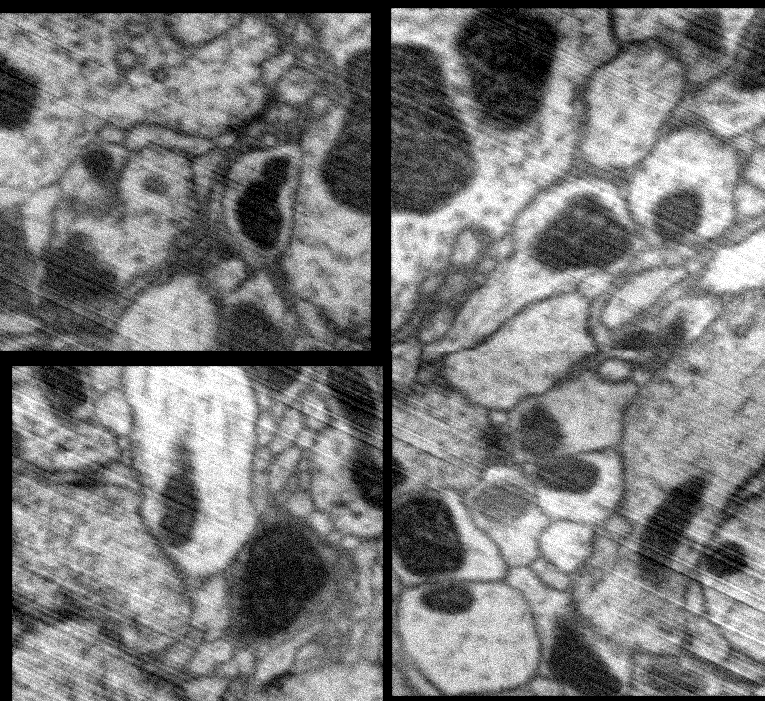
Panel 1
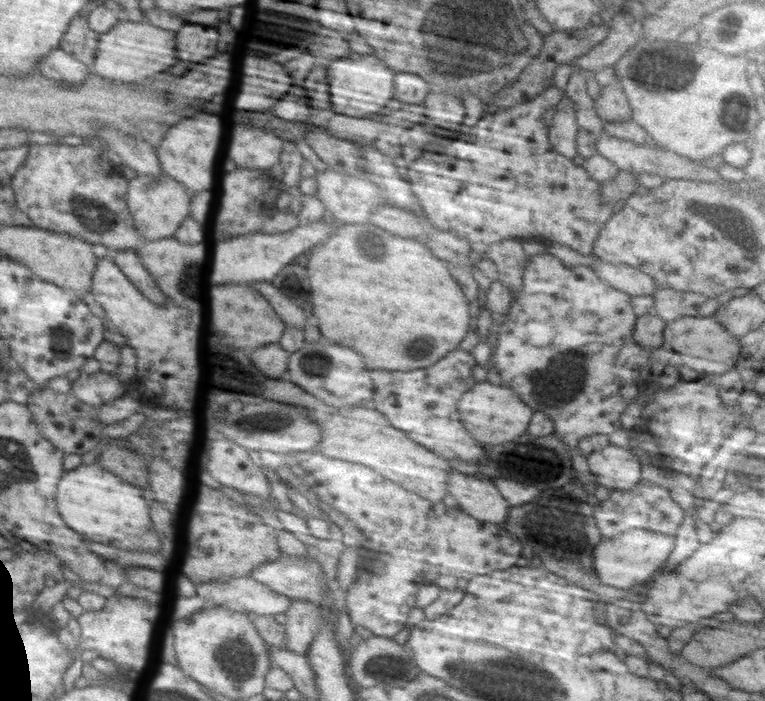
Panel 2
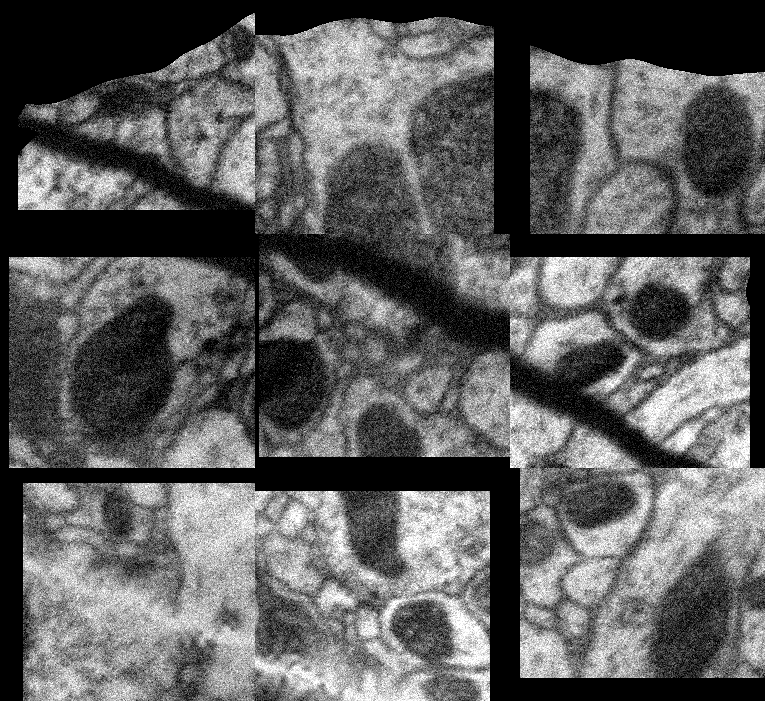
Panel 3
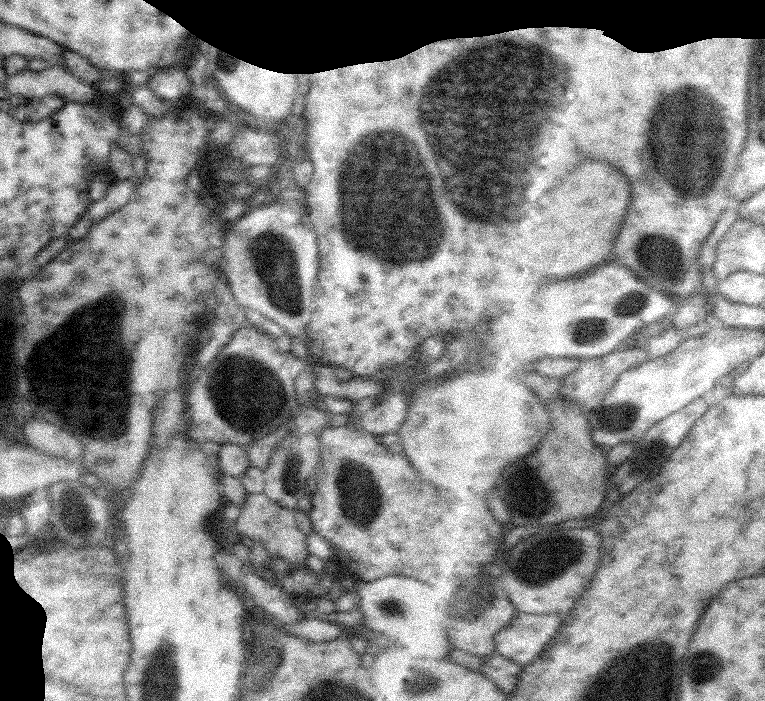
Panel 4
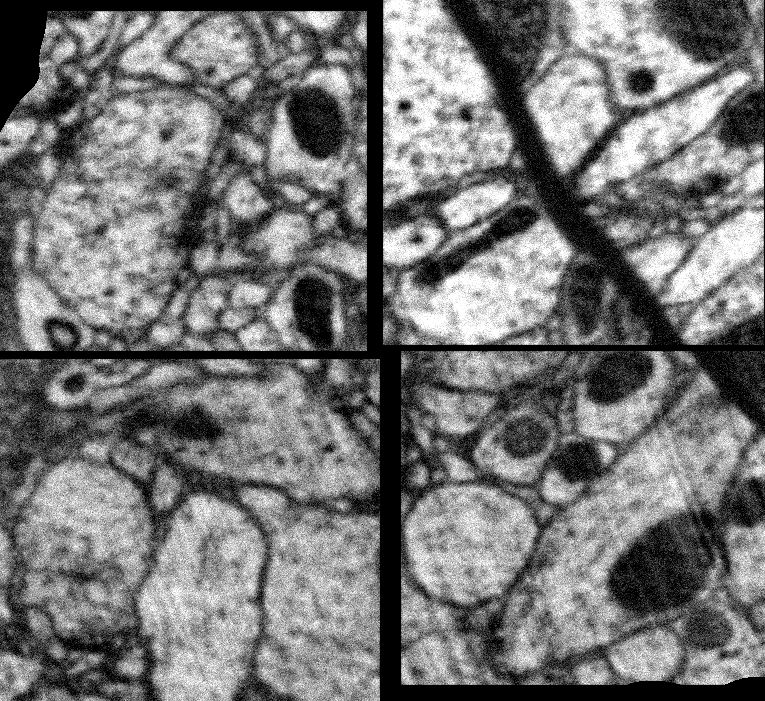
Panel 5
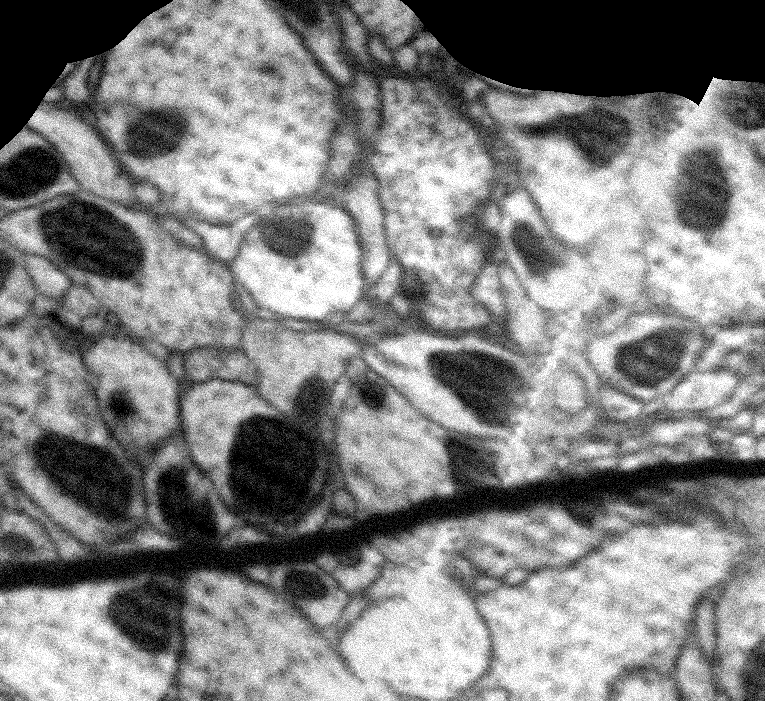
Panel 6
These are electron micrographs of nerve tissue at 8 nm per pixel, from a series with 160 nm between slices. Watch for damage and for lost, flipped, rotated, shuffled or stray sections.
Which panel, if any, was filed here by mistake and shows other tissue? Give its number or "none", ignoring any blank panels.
2

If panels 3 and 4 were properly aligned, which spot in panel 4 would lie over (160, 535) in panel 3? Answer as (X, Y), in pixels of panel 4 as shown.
(111, 517)

